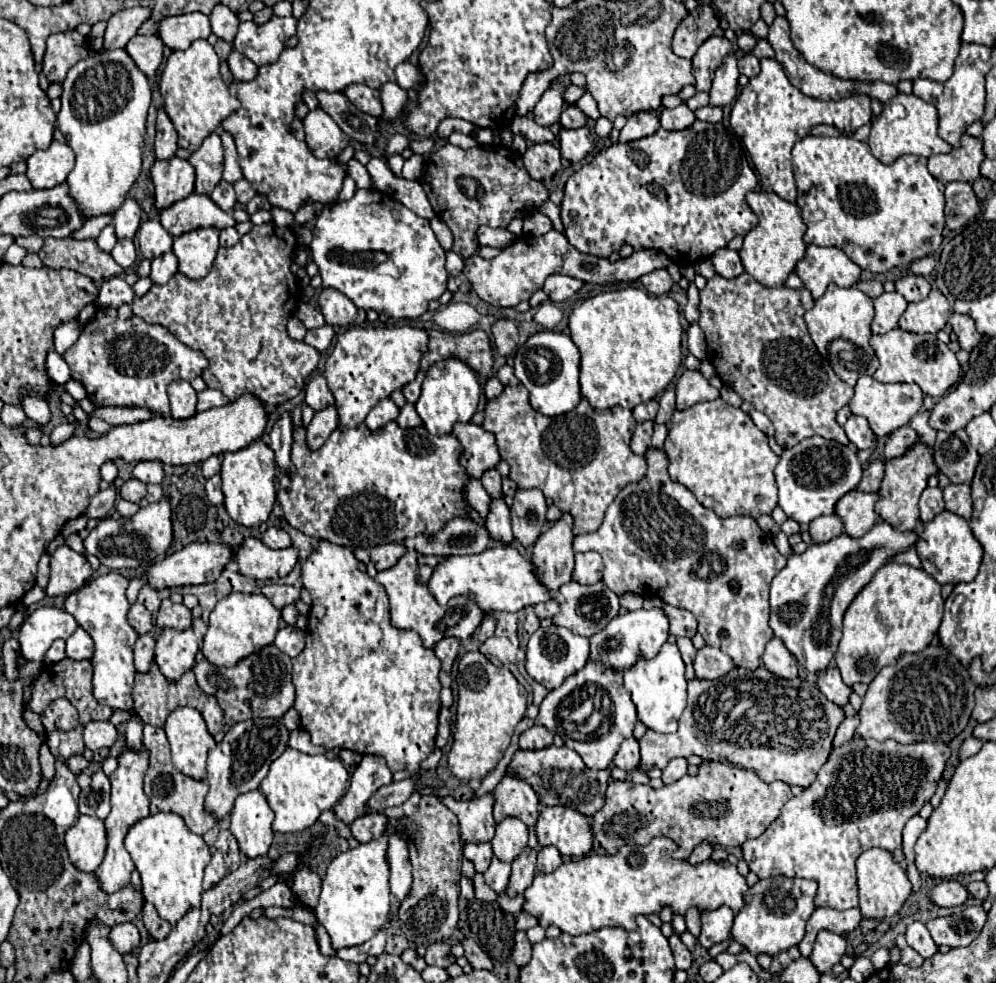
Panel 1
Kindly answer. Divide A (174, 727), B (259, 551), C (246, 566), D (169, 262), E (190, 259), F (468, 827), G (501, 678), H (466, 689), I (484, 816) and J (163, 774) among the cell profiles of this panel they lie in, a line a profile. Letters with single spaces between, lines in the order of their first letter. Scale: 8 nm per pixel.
A
B C
D
E
F I
G H
J

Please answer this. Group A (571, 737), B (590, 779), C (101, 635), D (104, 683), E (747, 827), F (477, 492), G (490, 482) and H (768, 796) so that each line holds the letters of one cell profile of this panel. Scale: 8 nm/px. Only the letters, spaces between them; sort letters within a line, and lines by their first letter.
A
B
C D
E H
F
G

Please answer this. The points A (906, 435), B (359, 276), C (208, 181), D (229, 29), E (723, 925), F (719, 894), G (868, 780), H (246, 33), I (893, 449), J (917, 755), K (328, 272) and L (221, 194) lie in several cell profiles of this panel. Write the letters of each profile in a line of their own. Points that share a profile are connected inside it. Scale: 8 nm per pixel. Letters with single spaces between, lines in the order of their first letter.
A I
B K
C
D
E
F
G J
H
L

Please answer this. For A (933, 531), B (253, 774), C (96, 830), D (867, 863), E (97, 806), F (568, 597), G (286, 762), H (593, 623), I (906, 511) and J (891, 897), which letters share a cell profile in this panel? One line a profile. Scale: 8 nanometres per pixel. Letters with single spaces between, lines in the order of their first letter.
A
B
C
D J
E
F H
G
I

